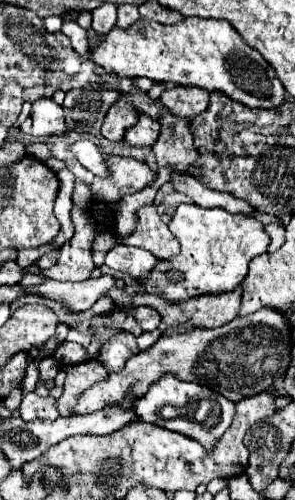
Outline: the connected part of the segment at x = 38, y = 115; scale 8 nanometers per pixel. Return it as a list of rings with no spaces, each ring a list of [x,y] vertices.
[[[47,97],[33,101],[29,133],[41,137],[41,135],[55,135],[61,131],[65,131],[63,105],[55,103],[53,99],[47,99]]]

